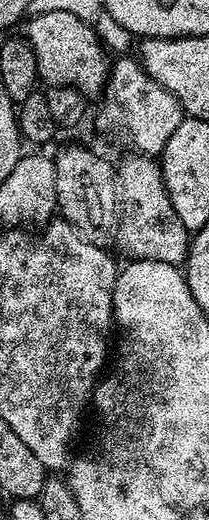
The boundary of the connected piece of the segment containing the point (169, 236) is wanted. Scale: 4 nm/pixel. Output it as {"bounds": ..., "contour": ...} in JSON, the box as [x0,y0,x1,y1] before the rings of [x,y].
{"bounds":[114,155,190,266],"contour":[[[131,155],[118,164],[116,179],[123,203],[125,200],[132,207],[132,224],[121,223],[115,229],[114,244],[132,260],[157,260],[169,266],[183,265],[188,258],[190,233],[174,211],[174,202],[170,202],[159,163],[151,156]]]}

